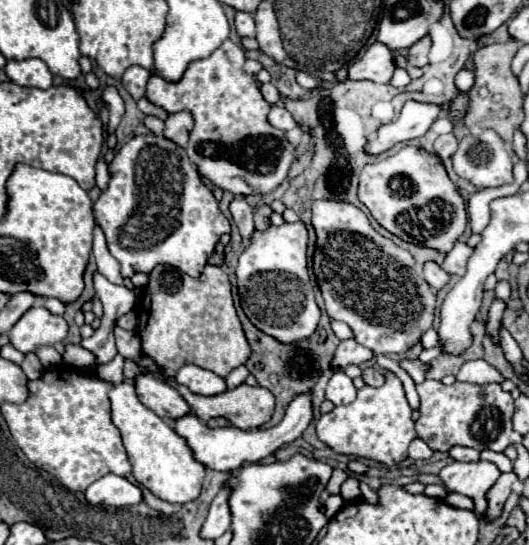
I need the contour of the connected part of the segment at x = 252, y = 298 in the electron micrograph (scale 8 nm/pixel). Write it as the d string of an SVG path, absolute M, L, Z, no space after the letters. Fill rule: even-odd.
M303 221L297 223L283 223L281 227L271 225L265 231L255 231L251 245L241 253L237 263L237 281L239 281L239 297L241 309L249 317L249 321L265 335L273 335L279 343L297 343L301 339L309 339L319 325L321 311L315 303L315 295L309 283L309 269L307 269L307 227Z

